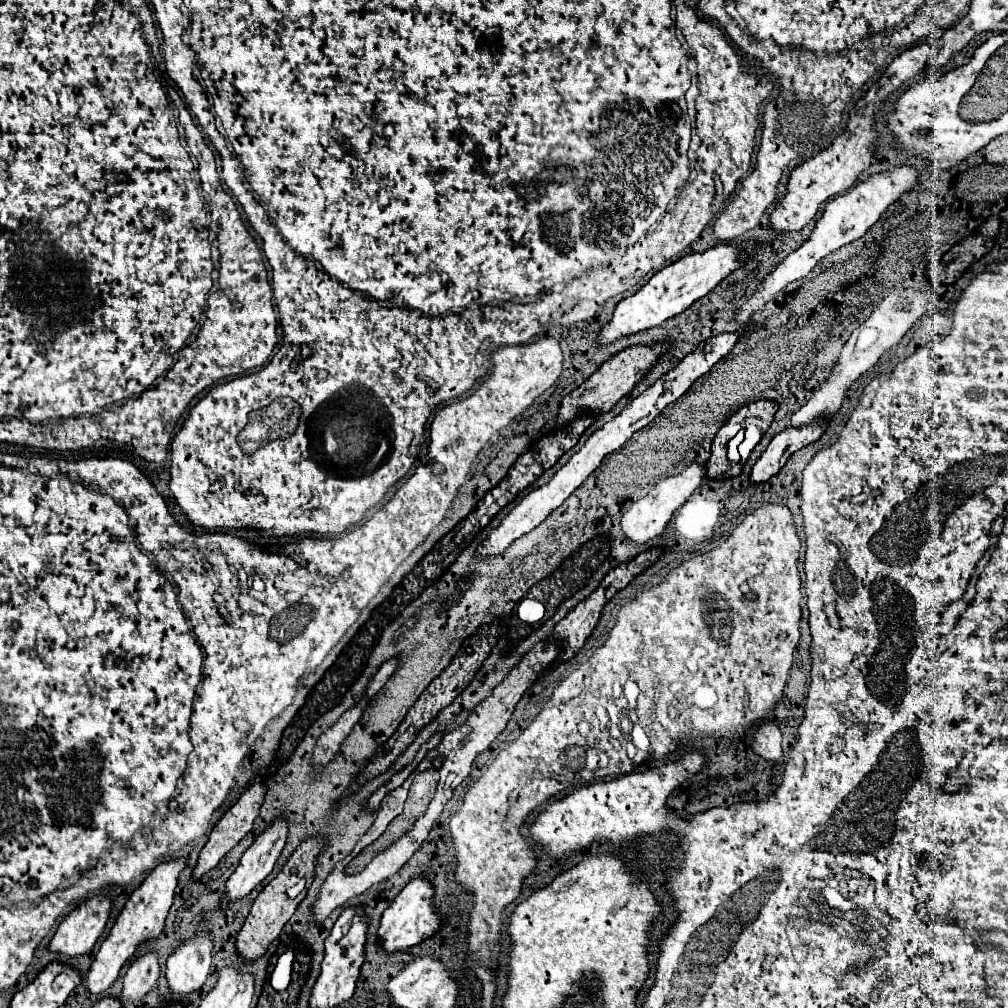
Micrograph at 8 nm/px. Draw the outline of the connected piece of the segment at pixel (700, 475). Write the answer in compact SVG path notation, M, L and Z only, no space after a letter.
M690 461L678 475L666 477L662 481L658 481L646 497L638 499L622 517L622 531L628 539L632 539L634 543L646 543L648 539L660 535L666 529L666 523L670 521L672 513L694 493L694 489L700 487L702 479L706 477L706 465L698 463L698 461Z

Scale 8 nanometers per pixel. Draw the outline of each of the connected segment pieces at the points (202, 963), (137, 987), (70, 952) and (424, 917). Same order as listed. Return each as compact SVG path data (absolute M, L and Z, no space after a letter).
M202 921L204 933L182 943L166 961L166 981L176 997L186 997L200 991L210 975L212 941L208 937L208 925Z
M146 953L144 957L134 959L124 975L122 997L126 997L132 1003L144 999L144 995L156 985L158 975L160 975L160 965L156 953Z
M92 897L80 903L58 925L48 947L50 953L58 953L64 957L78 957L90 953L96 939L104 931L108 915L110 915L108 897Z
M418 877L414 881L410 881L402 893L392 901L392 905L384 911L382 921L380 921L380 929L378 929L378 937L382 943L382 949L386 953L394 953L394 951L404 951L416 943L420 943L422 939L430 937L432 933L438 931L440 927L440 913L436 913L432 909L432 885L424 879Z

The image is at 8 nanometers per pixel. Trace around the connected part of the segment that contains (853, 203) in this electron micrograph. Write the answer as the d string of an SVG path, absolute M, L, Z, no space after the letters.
M900 165L900 167L894 167L892 171L876 173L876 175L868 177L866 181L862 181L860 185L852 187L850 191L846 191L846 193L836 195L834 199L830 199L830 201L826 203L824 215L818 219L818 223L816 223L812 235L810 235L794 253L790 253L790 255L758 285L754 297L752 297L748 303L744 303L740 311L736 311L736 319L738 319L740 323L750 321L752 311L762 309L764 303L768 303L770 299L774 299L774 295L776 295L780 289L784 289L790 281L796 281L796 279L806 277L806 275L812 271L812 267L814 267L822 257L826 257L828 253L836 251L836 249L842 247L842 245L848 245L850 241L854 241L854 239L858 239L858 237L862 237L862 235L880 219L880 215L882 215L892 203L896 203L902 195L906 195L906 193L910 193L912 189L918 187L920 175L922 175L922 171L920 171L918 167L914 167L914 165Z

